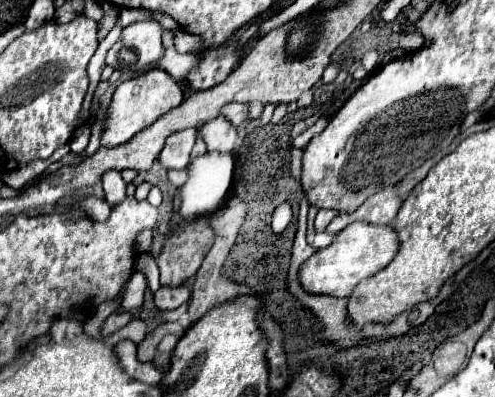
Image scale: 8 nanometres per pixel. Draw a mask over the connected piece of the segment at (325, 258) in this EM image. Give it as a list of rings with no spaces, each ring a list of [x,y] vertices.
[[[363,221],[347,225],[343,231],[339,231],[331,245],[325,249],[315,251],[301,267],[299,267],[299,283],[305,287],[311,295],[331,295],[331,297],[349,297],[355,285],[383,267],[391,263],[399,249],[399,239],[395,235],[395,229],[391,225],[387,227],[375,227]]]

